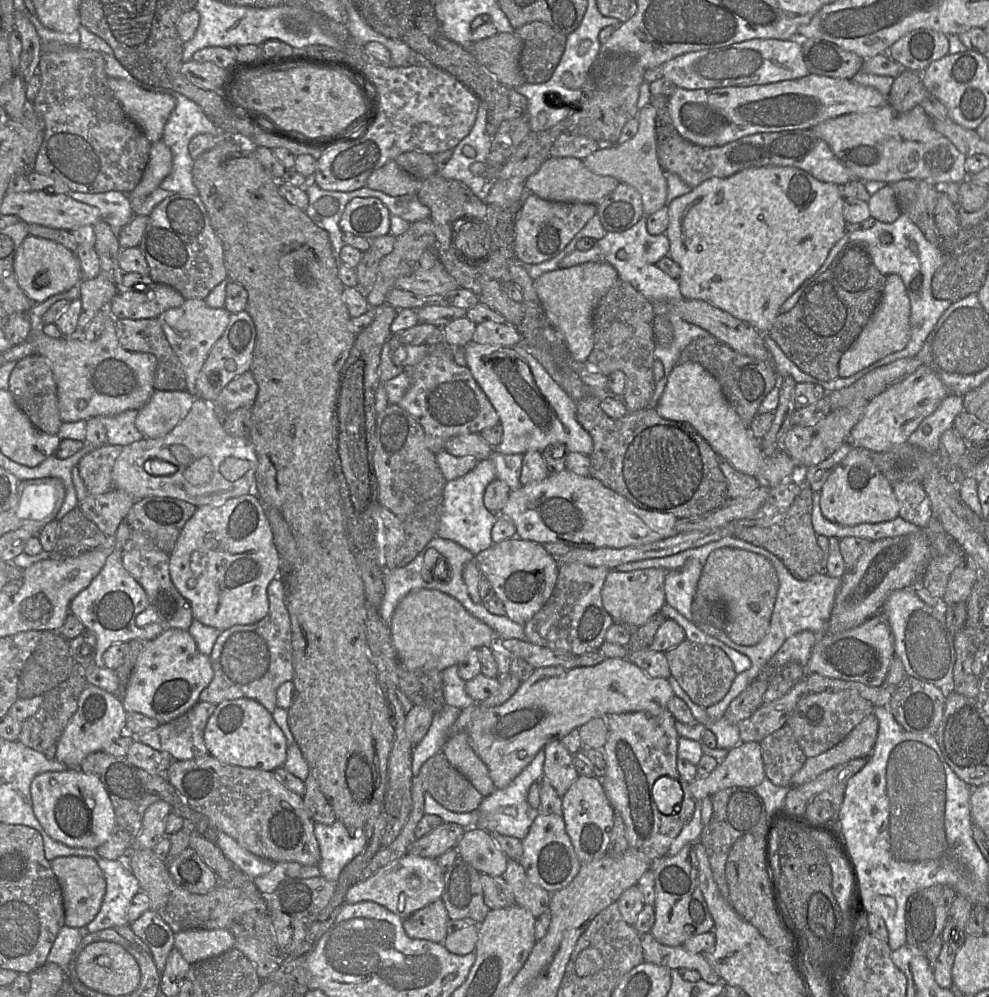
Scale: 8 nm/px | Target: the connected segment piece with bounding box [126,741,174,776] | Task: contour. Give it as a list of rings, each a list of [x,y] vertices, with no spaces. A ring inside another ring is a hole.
[[[134,741],[126,755],[132,765],[147,771],[150,774],[164,776],[174,761],[167,752],[160,752],[146,744]]]

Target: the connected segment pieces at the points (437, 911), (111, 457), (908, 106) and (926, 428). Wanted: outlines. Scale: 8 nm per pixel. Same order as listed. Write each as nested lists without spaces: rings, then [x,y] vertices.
[[[439,899],[405,918],[403,928],[410,938],[443,943],[448,935],[449,919],[446,907]]]
[[[106,444],[85,454],[76,465],[90,495],[104,494],[112,488],[111,473],[121,446]]]
[[[908,69],[895,78],[888,96],[888,104],[897,112],[905,113],[920,105],[927,89],[922,83],[922,73]]]
[[[948,394],[939,406],[925,417],[907,443],[931,453],[938,453],[941,435],[953,428],[955,417],[964,410],[962,396]]]

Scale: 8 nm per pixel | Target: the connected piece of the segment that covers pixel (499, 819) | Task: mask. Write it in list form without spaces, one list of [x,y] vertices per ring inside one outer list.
[[[540,750],[531,763],[525,767],[507,787],[502,789],[495,788],[490,795],[483,797],[476,811],[466,813],[452,812],[441,806],[427,791],[425,791],[424,812],[428,815],[440,817],[443,822],[458,824],[465,830],[480,828],[487,832],[497,832],[522,840],[527,836],[533,821],[539,814],[538,808],[535,809],[531,807],[527,800],[527,796],[530,786],[543,778],[544,760],[544,751]]]

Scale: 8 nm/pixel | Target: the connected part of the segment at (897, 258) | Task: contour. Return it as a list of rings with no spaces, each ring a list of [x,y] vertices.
[[[901,213],[892,223],[884,223],[876,220],[872,227],[846,233],[844,236],[847,236],[847,242],[864,241],[867,243],[873,264],[879,272],[884,275],[897,274],[901,277],[910,300],[910,339],[902,350],[879,359],[848,378],[838,377],[831,381],[822,381],[801,371],[768,334],[761,333],[765,345],[771,354],[772,365],[778,377],[789,376],[792,377],[796,383],[817,384],[822,386],[827,393],[849,387],[862,376],[881,366],[901,358],[916,356],[922,349],[927,337],[937,324],[939,318],[952,304],[950,300],[938,300],[934,298],[931,288],[933,275],[946,261],[945,252],[941,249],[940,245],[935,245],[928,241],[921,229],[913,223],[906,214]]]

